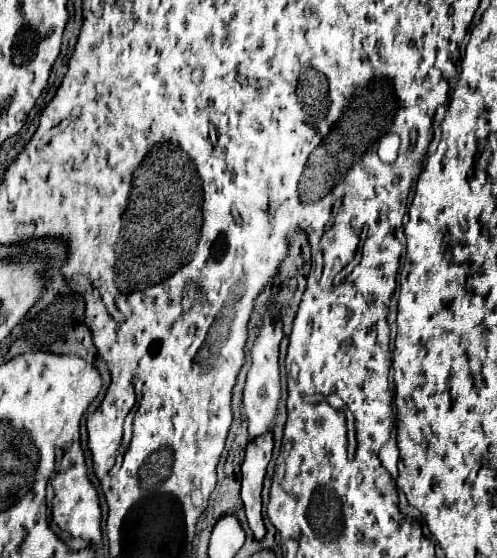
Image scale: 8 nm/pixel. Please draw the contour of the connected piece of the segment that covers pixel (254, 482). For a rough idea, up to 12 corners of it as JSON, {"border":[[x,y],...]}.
{"border":[[272,432],[246,448],[242,502],[260,542],[262,482],[272,456]]}

